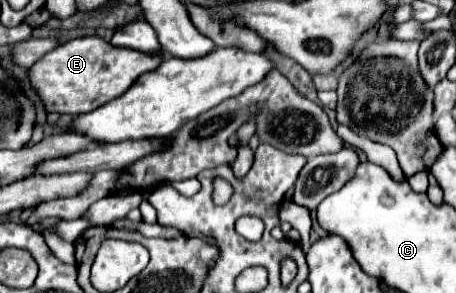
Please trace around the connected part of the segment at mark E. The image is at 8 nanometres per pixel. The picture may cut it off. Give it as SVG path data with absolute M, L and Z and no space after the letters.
M79 37L45 55L31 67L31 83L45 101L47 111L83 115L121 97L143 73L155 71L163 55L147 55L127 47L113 47L99 37Z

